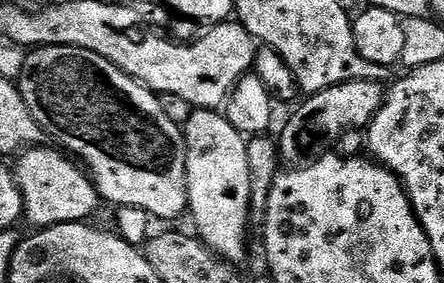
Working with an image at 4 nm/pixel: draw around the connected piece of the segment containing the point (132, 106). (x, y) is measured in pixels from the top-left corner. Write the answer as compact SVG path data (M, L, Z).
M42 45L33 48L25 56L24 66L18 78L18 88L30 115L34 115L34 119L43 127L45 134L49 138L53 137L57 141L53 142L61 150L67 151L77 162L87 166L91 173L92 184L96 186L97 193L107 204L109 201L110 204L116 205L115 207L141 209L148 213L149 218L161 217L164 221L172 221L175 217L185 216L188 207L188 176L184 158L184 134L181 126L171 122L165 111L162 111L158 96L152 90L141 85L139 81L135 81L130 75L123 73L118 67L114 67L110 59L102 59L102 55L94 55L94 51L86 51L82 47L70 47L69 45Z

